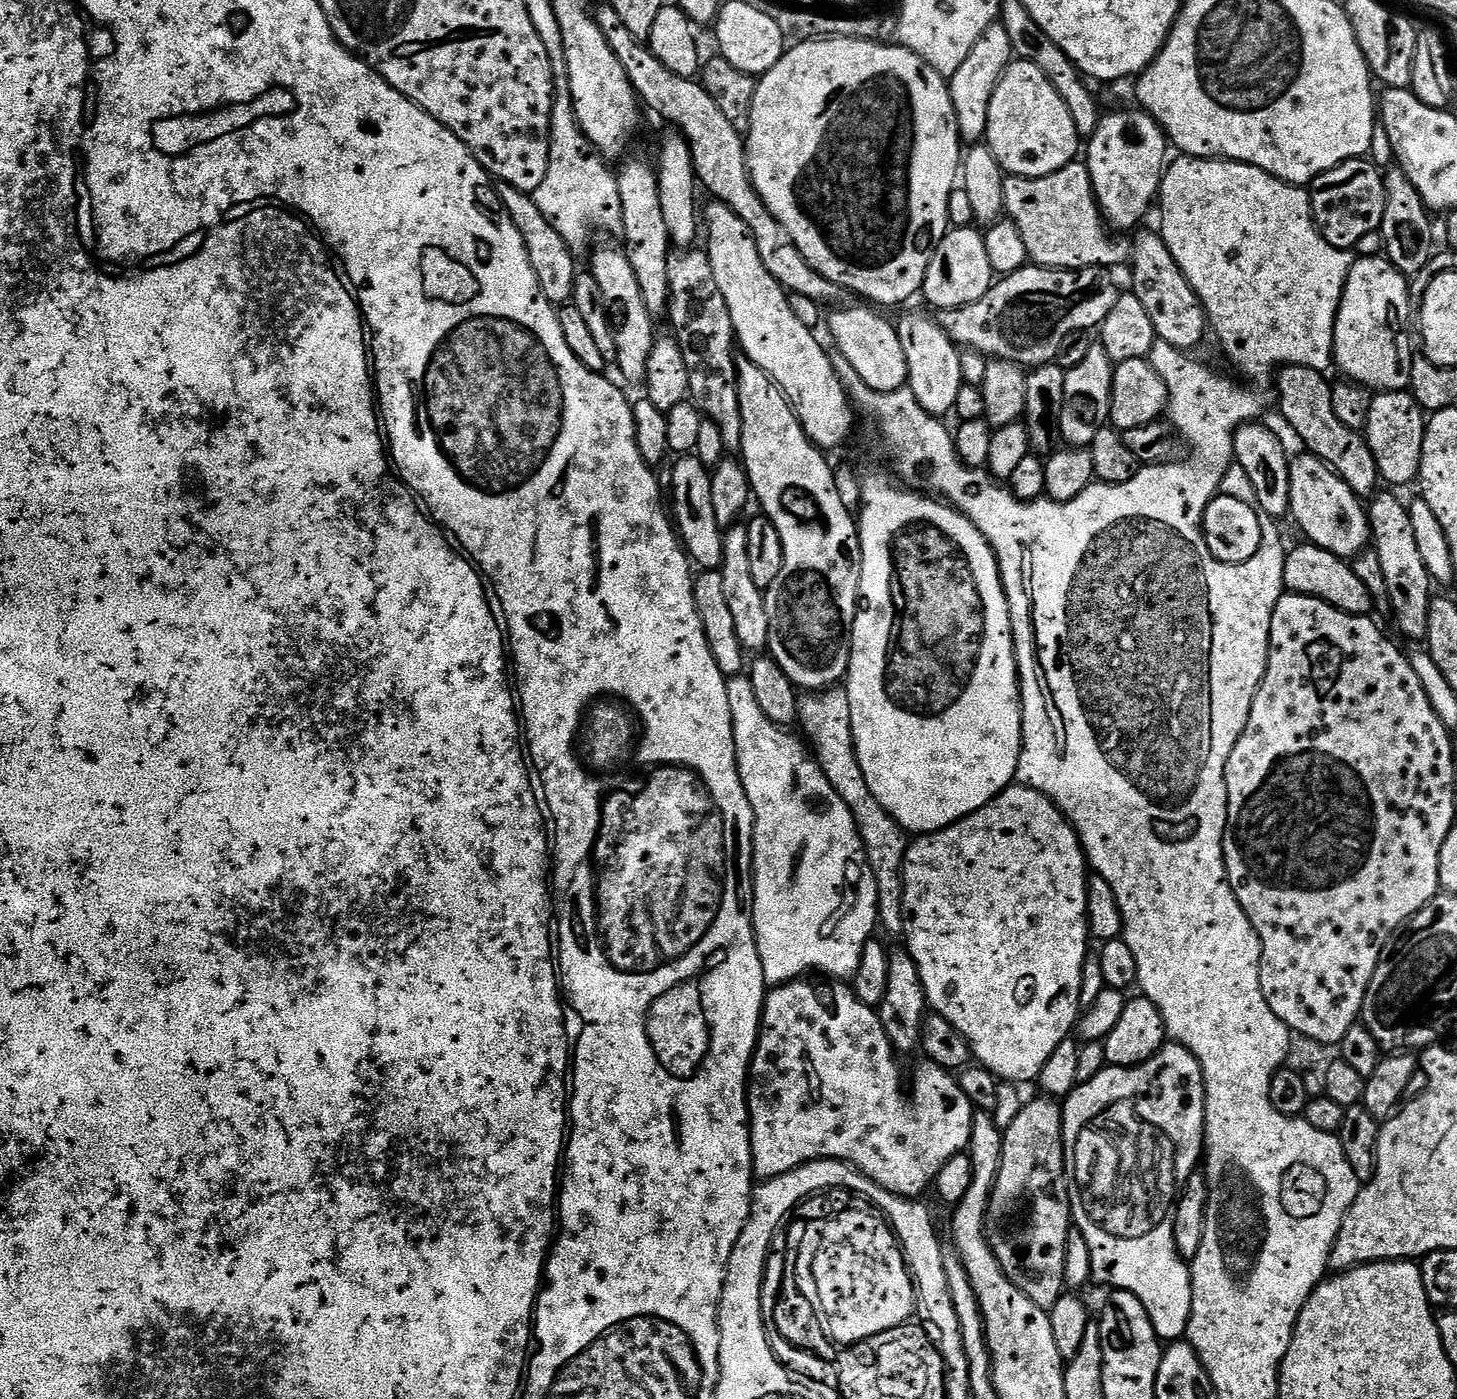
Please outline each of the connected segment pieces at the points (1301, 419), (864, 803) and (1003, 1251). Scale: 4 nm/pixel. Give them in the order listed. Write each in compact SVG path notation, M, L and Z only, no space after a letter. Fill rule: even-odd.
M1293 364L1279 369L1279 373L1284 375L1284 384L1276 380L1274 392L1280 395L1280 412L1285 422L1296 431L1297 438L1308 447L1305 449L1324 461L1337 476L1341 476L1356 496L1375 497L1378 492L1376 484L1381 483L1381 478L1374 454L1367 439L1357 429L1340 421L1338 414L1334 414L1332 384L1327 380L1329 377L1318 370Z
M833 686L801 695L798 724L799 727L804 727L803 735L814 749L816 761L822 766L826 778L830 778L830 782L854 814L854 822L874 870L874 878L878 882L879 927L885 928L892 936L903 937L904 859L910 840L899 822L884 809L882 802L878 802L878 798L870 792L870 786L866 784L862 766L856 757L856 746L852 742L850 698L847 691L843 687Z
M1039 1099L1028 1100L1013 1124L1003 1131L1002 1162L992 1190L992 1201L988 1204L986 1231L1006 1278L1010 1278L1010 1282L1039 1308L1050 1310L1066 1292L1066 1246L1073 1223L1074 1196L1070 1191L1070 1164L1064 1151L1064 1109L1055 1099Z

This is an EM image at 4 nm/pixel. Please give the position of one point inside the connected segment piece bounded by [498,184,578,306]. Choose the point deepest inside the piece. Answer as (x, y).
(554, 263)

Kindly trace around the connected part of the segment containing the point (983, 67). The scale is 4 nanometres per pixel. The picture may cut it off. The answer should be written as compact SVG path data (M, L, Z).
M997 22L989 26L986 34L978 38L978 42L974 42L974 50L970 50L970 58L966 58L966 62L962 62L962 66L958 66L958 70L950 78L948 89L954 102L961 141L980 142L987 137L990 98L994 98L994 90L1013 59L1010 34L1004 29L1003 23Z

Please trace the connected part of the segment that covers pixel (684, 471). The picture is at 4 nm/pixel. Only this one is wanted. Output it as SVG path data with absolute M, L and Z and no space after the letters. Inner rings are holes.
M684 454L672 468L672 496L676 499L674 527L693 565L700 570L720 570L724 567L725 529L714 516L711 494L712 473L695 454Z

